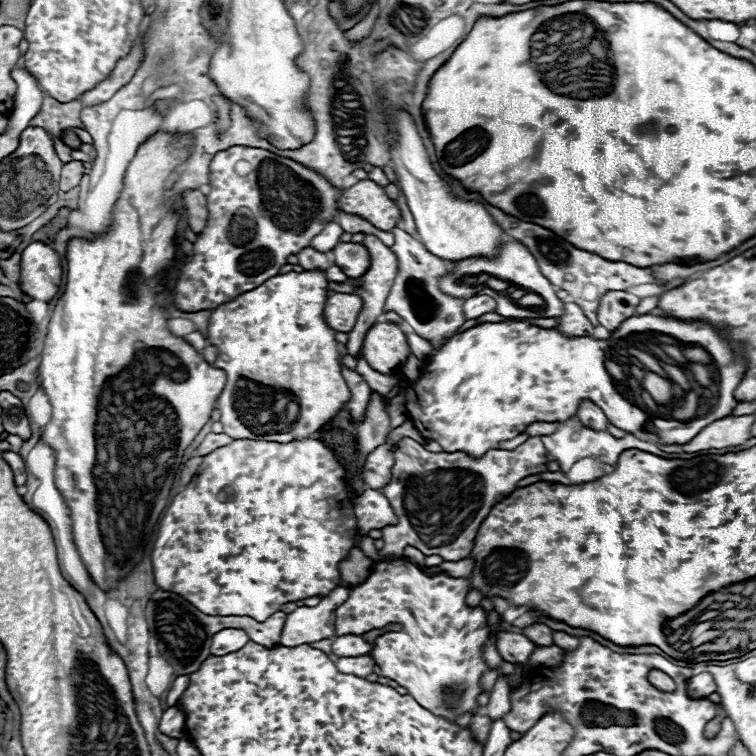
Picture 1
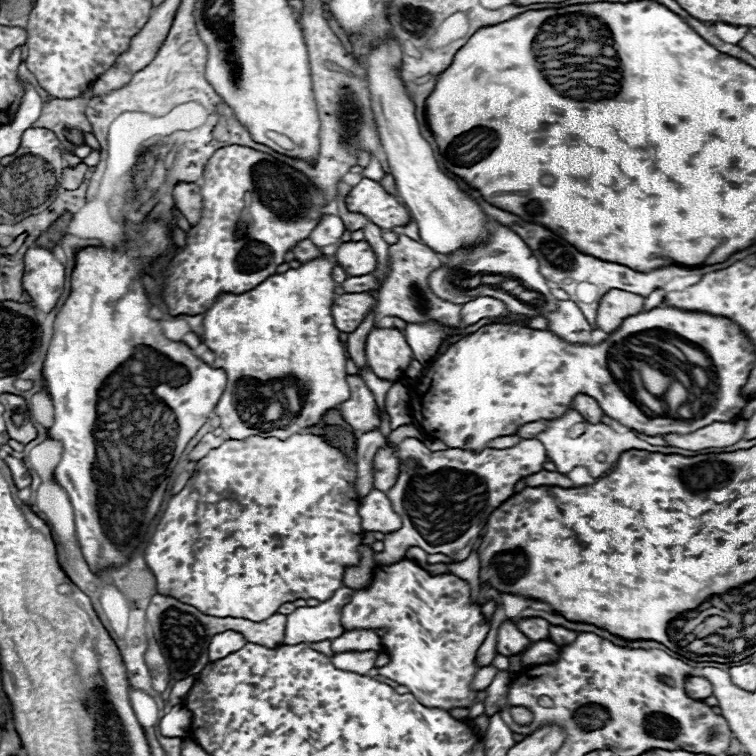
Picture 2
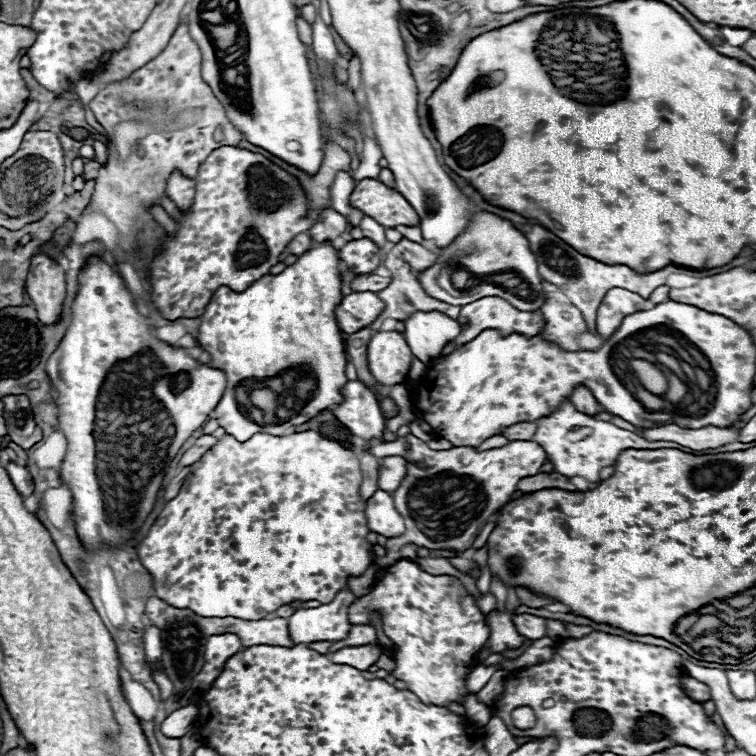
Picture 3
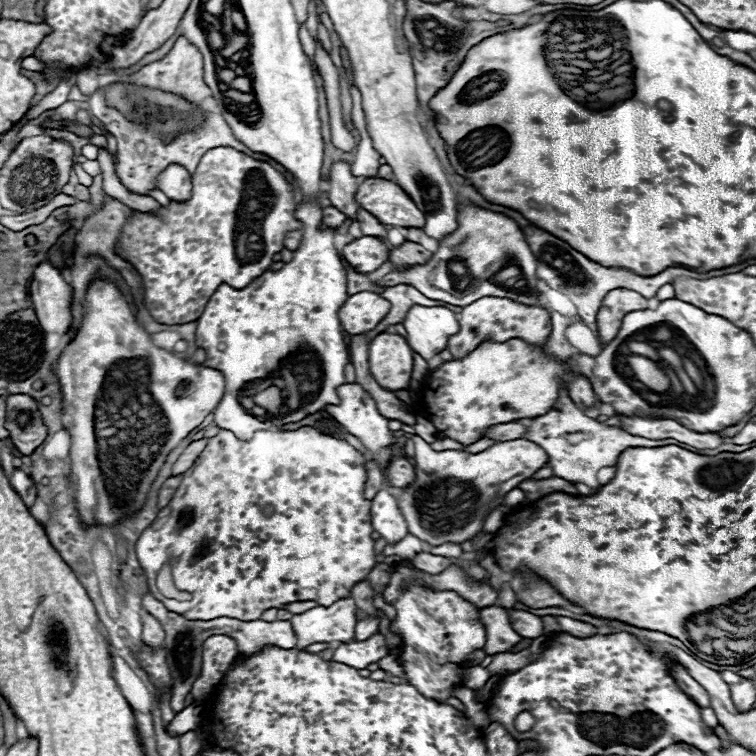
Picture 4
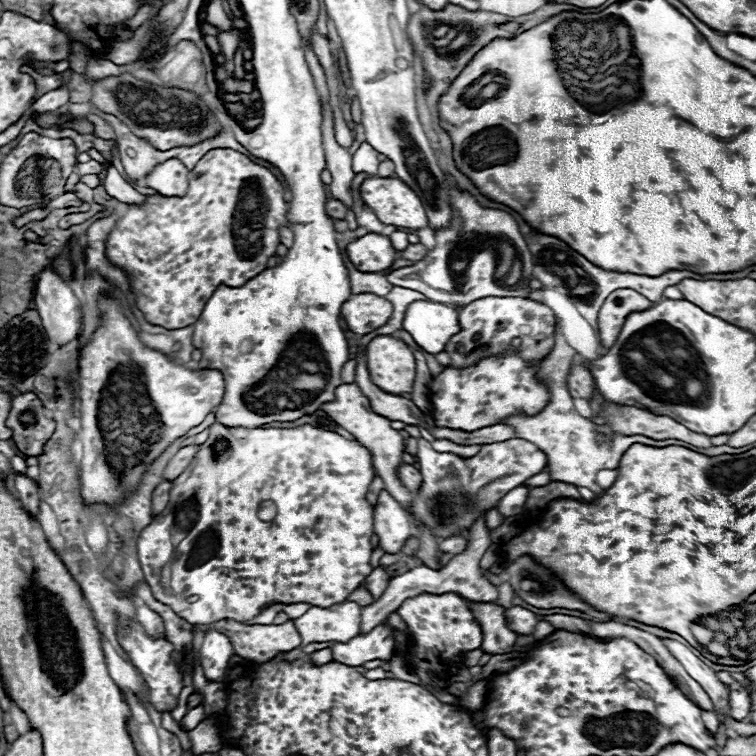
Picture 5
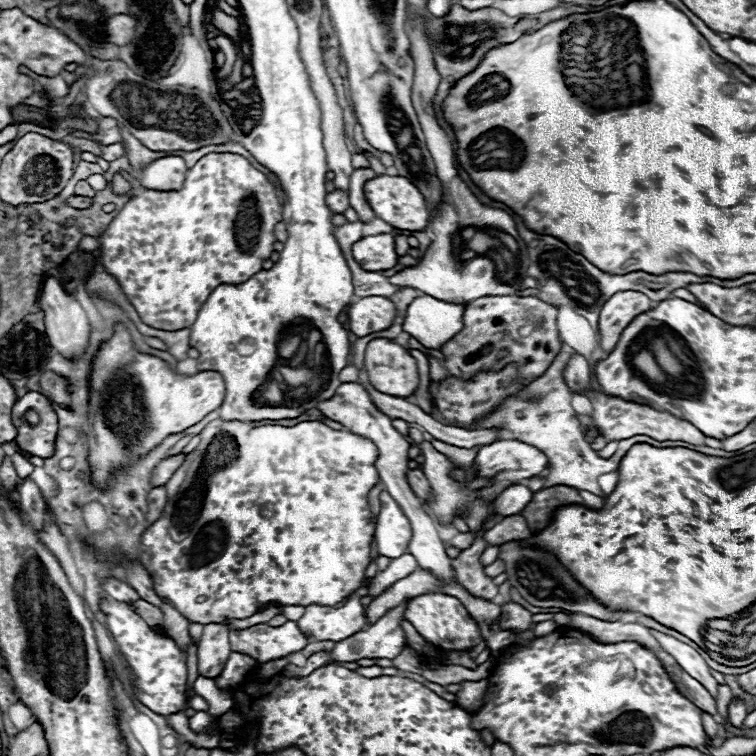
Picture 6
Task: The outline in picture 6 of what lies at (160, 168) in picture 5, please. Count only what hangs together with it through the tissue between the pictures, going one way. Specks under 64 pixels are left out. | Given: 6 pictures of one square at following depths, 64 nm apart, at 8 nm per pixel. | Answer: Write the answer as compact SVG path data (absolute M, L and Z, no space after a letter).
M164 156L152 160L140 176L140 184L152 190L178 190L186 176L186 162L180 156Z

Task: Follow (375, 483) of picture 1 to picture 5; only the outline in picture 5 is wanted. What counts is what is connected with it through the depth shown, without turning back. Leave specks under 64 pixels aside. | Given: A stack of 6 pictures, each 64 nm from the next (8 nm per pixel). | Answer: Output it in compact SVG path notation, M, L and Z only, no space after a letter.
M402 464L400 470L398 470L398 476L400 476L402 484L404 484L410 492L418 492L418 490L420 490L420 486L422 486L422 474L420 474L420 470L416 470L414 466Z

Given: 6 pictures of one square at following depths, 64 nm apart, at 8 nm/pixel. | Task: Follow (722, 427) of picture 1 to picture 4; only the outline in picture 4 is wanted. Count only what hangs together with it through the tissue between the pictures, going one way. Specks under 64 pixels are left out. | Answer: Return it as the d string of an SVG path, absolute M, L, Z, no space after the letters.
M616 414L620 418L620 428L626 432L632 432L634 436L644 436L650 440L666 440L666 438L676 438L678 442L690 444L694 448L716 448L724 440L718 438L716 432L708 434L698 434L688 430L686 426L678 424L676 420L670 418L642 418L642 416L624 416Z

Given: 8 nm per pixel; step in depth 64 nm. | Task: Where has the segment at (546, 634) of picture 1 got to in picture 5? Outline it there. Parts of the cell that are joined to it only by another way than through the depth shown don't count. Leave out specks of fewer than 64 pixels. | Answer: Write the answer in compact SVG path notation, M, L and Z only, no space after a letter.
M510 606L510 608L506 608L504 616L506 616L508 628L512 628L516 634L532 634L534 626L538 624L536 614L526 610L526 608L522 608L522 606Z

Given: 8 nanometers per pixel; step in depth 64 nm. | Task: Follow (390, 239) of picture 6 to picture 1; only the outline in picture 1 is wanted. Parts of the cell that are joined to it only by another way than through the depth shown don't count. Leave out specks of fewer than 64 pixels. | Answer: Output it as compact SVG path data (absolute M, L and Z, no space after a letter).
M340 242L334 246L334 258L348 278L360 278L370 268L370 254L364 244Z

